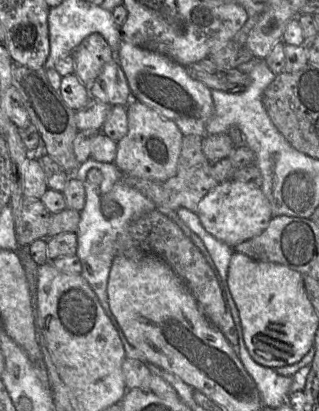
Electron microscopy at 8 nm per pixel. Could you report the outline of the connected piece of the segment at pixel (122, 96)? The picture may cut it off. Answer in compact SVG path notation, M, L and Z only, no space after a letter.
M112 59L103 67L99 77L89 86L93 99L111 106L128 105L132 94L120 64Z

